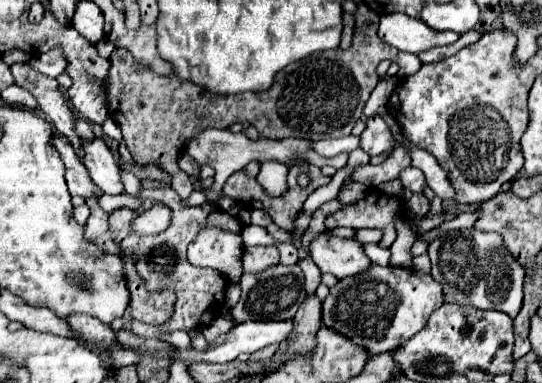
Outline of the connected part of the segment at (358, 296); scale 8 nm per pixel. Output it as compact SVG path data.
M372 264L368 272L342 278L330 288L330 294L322 302L322 322L376 356L398 348L420 332L426 326L428 316L442 304L442 288L430 274L414 274L410 268L400 266Z

